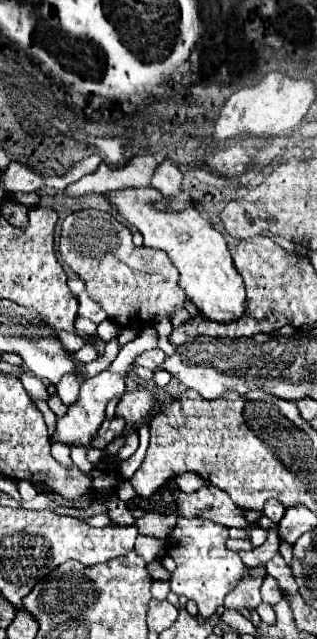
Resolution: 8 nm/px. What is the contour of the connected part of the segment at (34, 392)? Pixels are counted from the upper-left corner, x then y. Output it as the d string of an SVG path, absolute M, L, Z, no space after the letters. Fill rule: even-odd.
M29 373L19 375L19 379L21 379L21 383L23 383L25 391L29 393L29 397L31 397L33 401L37 401L37 399L45 399L45 401L47 401L47 399L49 399L47 387L45 387L45 383L43 383L41 379L37 379L37 377L29 375Z

